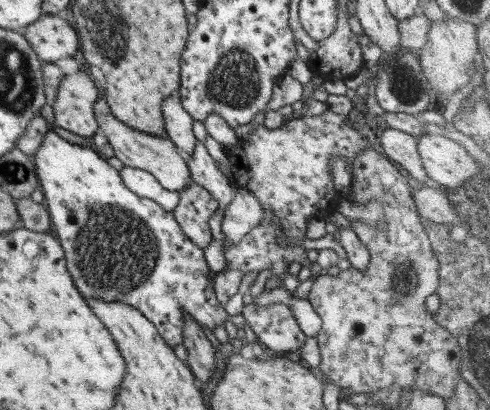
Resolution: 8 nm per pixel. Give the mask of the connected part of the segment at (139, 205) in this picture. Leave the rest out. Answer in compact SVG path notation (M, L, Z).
M53 130L48 131L42 139L42 144L37 148L38 152L33 155L34 163L36 163L36 175L40 180L40 186L42 186L42 197L46 199L46 207L50 217L52 218L52 224L54 224L54 230L60 238L60 244L65 252L66 262L68 262L68 270L78 286L78 290L84 294L84 296L92 296L92 298L100 298L100 300L112 300L122 301L129 304L134 308L137 308L160 333L160 336L166 341L167 345L172 348L177 344L183 344L182 327L183 316L188 313L199 325L207 326L210 330L214 330L216 326L224 324L226 319L230 320L230 316L227 315L216 295L214 293L214 282L207 278L207 274L212 271L209 269L206 259L204 259L204 248L200 248L194 241L190 240L182 230L182 227L178 225L176 219L174 219L173 212L166 212L167 210L160 206L157 202L150 200L149 198L140 198L136 196L134 192L126 188L126 185L122 183L120 179L120 172L112 168L105 158L99 156L99 154L91 149L91 147L84 147L68 141Z

